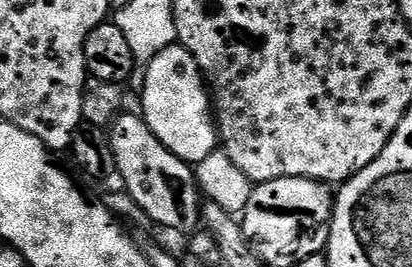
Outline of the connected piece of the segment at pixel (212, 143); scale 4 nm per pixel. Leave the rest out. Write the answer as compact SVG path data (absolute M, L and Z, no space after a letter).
M180 43L169 45L164 51L160 51L160 55L156 55L156 59L152 59L149 65L145 66L144 73L146 82L142 85L140 113L146 118L148 127L154 132L156 139L181 161L197 163L208 159L208 155L212 155L219 148L220 138L216 117L212 112L212 98L194 56Z

